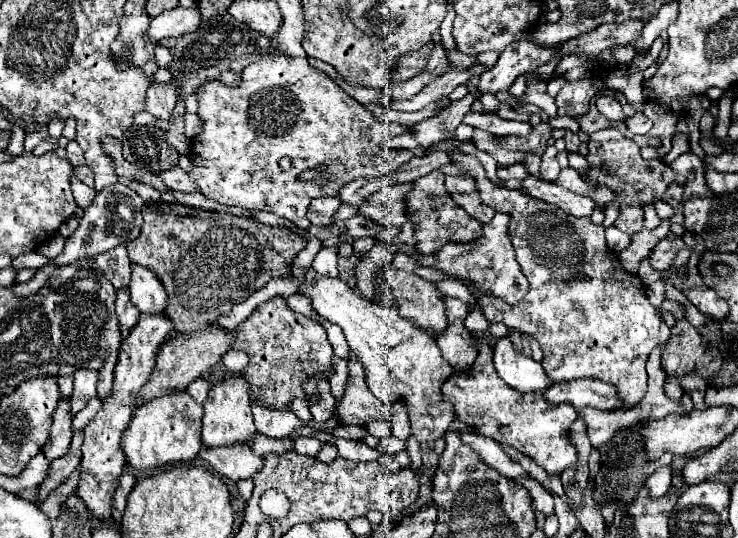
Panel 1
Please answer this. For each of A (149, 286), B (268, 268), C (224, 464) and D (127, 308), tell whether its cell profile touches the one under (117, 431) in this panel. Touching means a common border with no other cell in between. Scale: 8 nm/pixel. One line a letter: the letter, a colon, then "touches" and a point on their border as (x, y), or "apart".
A: touches (152, 314)
B: touches (170, 319)
C: apart
D: touches (133, 327)

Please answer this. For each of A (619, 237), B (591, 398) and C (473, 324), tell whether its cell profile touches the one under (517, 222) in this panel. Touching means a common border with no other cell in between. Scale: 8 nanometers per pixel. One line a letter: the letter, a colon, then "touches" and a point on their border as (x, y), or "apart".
A: touches (608, 245)
B: touches (598, 379)
C: touches (482, 313)

